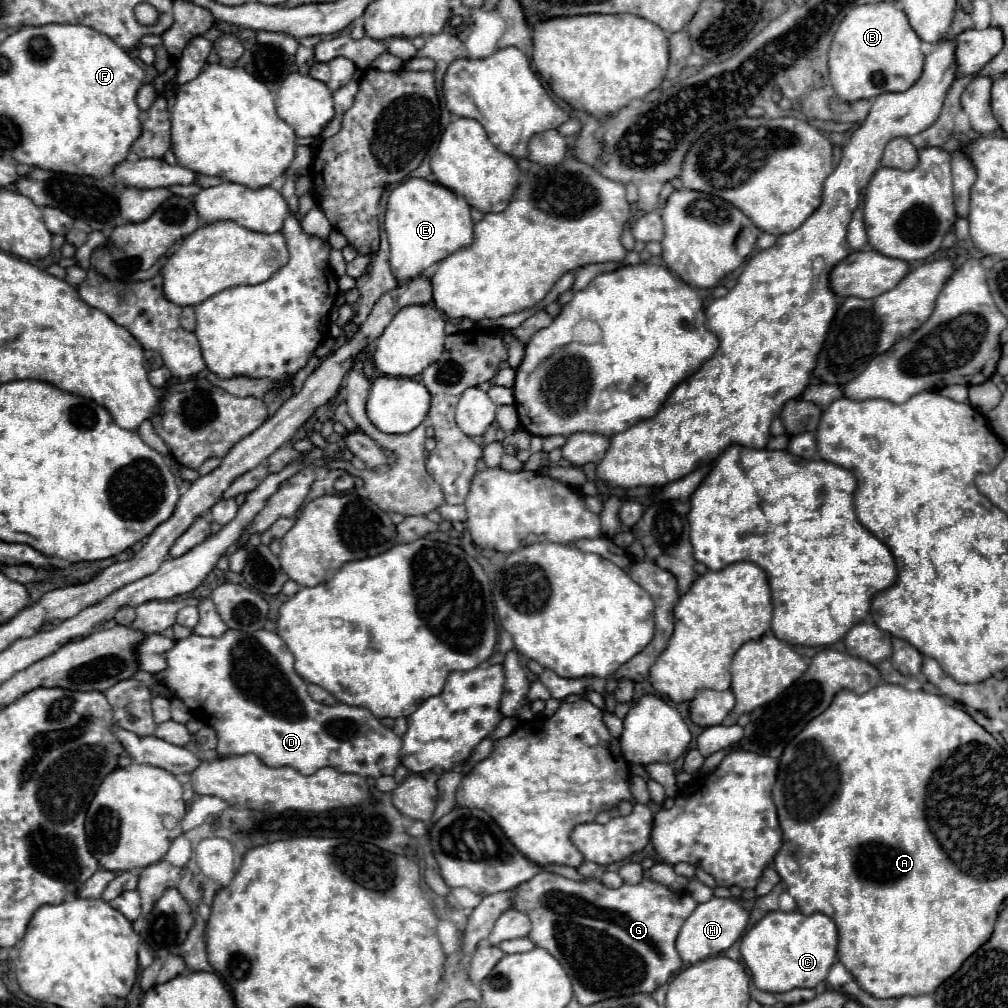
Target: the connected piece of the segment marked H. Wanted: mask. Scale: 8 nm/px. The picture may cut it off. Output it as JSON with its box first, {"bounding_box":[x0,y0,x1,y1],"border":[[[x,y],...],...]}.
{"bounding_box":[676,896,748,964],"border":[[[712,896],[708,902],[698,904],[696,910],[682,924],[682,930],[676,940],[678,954],[686,964],[696,964],[700,960],[706,960],[708,956],[728,950],[744,934],[746,926],[748,926],[748,912],[744,910],[742,904],[738,904],[738,900]]]}

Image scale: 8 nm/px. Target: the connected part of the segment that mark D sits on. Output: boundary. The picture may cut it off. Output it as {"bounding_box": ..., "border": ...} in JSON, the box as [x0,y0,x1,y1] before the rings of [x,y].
{"bounding_box":[154,630,402,778],"border":[[[228,630],[220,638],[204,638],[190,634],[178,640],[166,654],[168,668],[154,678],[176,692],[176,696],[192,710],[192,714],[210,724],[216,730],[218,756],[242,756],[256,754],[266,766],[290,766],[302,774],[314,774],[316,770],[330,766],[338,772],[350,772],[358,776],[380,778],[394,774],[400,764],[402,738],[390,728],[382,726],[366,708],[354,708],[348,704],[318,704],[310,698],[306,682],[294,672],[294,656],[276,632],[238,632]]]}

